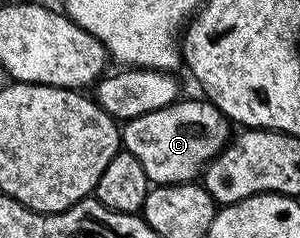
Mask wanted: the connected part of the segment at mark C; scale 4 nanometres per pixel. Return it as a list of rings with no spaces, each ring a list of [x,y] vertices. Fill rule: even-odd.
[[[179,98],[175,104],[152,110],[152,114],[140,114],[140,118],[132,118],[121,125],[121,147],[144,166],[144,174],[148,174],[151,185],[191,183],[231,139],[231,121],[209,100],[197,99]]]

